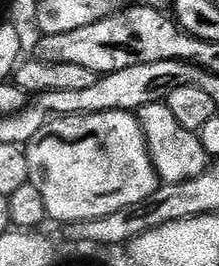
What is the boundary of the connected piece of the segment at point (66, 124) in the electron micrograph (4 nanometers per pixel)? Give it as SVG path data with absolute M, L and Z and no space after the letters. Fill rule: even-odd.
M129 111L58 117L24 146L29 184L39 187L52 220L94 221L119 207L131 207L157 189L159 178L136 116Z

